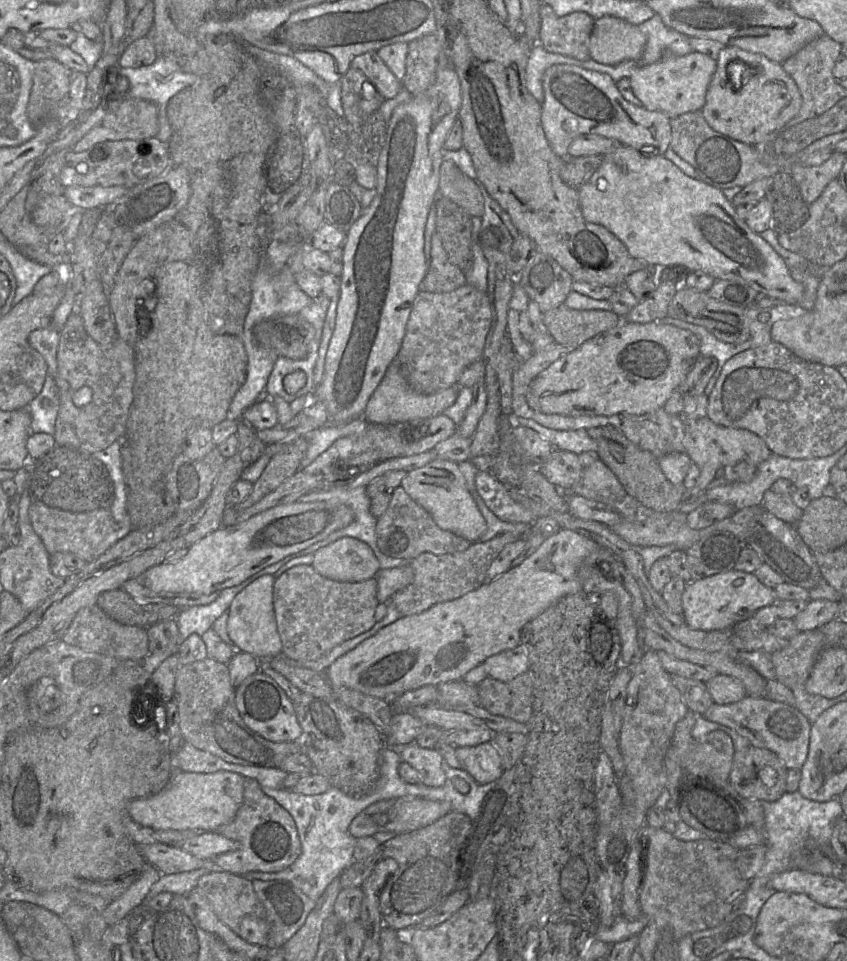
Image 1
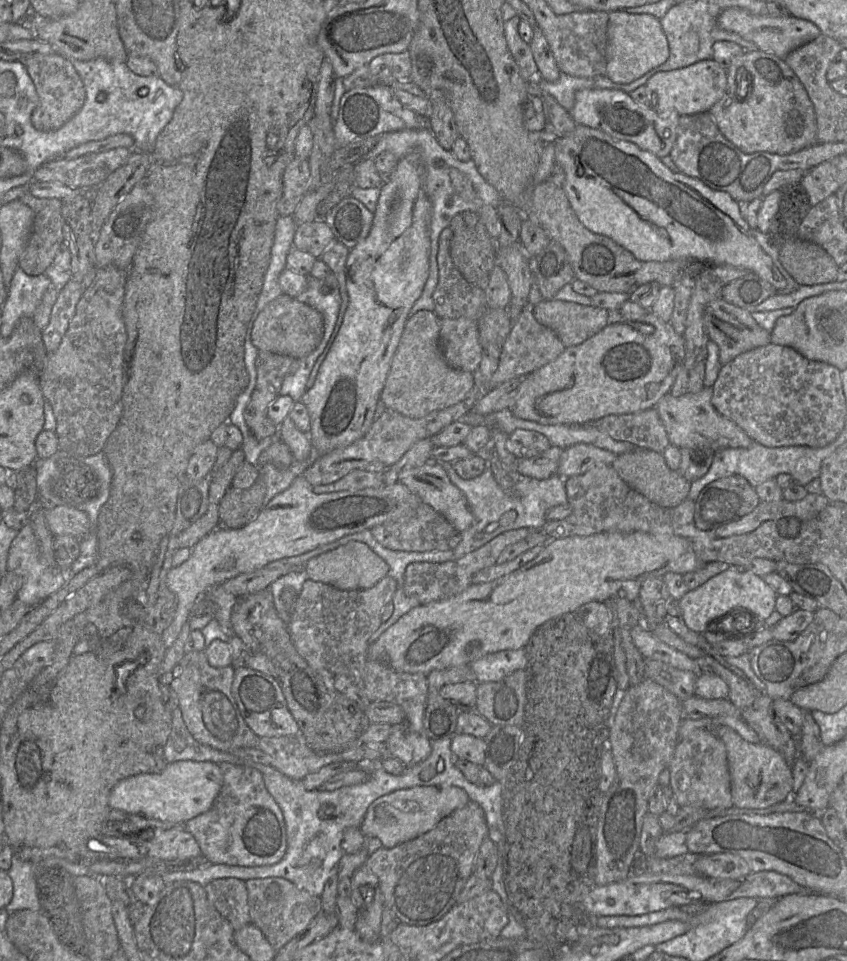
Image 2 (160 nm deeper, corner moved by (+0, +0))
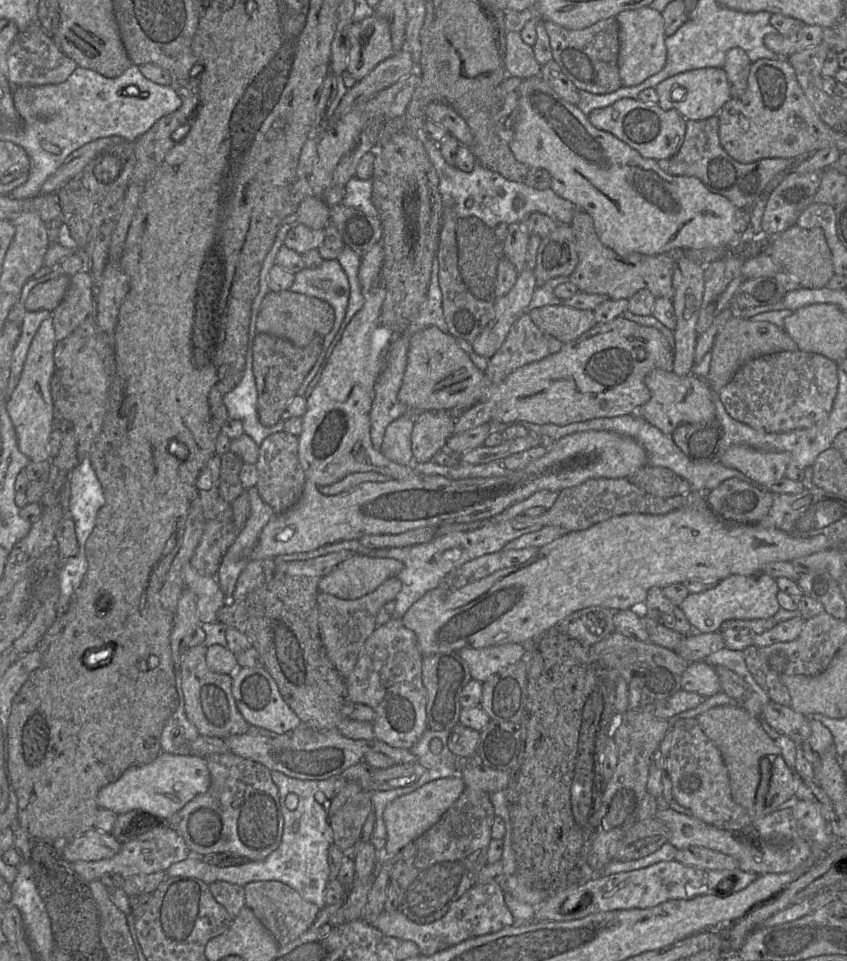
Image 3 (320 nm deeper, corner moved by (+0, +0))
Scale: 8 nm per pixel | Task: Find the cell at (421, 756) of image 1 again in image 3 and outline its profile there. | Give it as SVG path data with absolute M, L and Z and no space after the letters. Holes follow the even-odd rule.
M401 618L378 625L365 641L352 672L346 678L347 702L362 703L375 711L372 721L374 737L396 748L410 749L427 729L427 691L422 682L423 655L417 637L405 627Z

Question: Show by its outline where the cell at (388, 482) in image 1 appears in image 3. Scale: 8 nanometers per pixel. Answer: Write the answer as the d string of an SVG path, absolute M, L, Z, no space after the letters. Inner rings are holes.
M448 410L418 413L411 434L414 463L432 461L438 451L445 449L448 438L454 433L455 420L455 413Z

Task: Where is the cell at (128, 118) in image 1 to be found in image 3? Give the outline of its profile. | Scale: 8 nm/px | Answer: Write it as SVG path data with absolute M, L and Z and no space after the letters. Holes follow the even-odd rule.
M119 136L101 138L72 152L56 172L45 180L41 186L40 194L56 194L70 180L79 178L83 169L99 152L108 147L122 144L124 141L125 139Z

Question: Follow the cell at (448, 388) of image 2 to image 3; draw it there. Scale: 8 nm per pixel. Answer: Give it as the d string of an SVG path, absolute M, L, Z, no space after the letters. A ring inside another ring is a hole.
M619 316L608 323L597 323L590 330L583 333L577 339L563 345L560 351L551 354L539 361L524 365L512 372L505 380L497 385L493 385L485 373L479 370L471 361L470 355L464 352L458 345L457 339L451 334L442 332L436 326L426 327L410 338L407 353L407 364L398 392L398 400L405 404L411 411L420 412L427 410L448 410L457 411L467 409L479 402L488 402L490 404L492 421L502 424L513 424L520 422L529 422L538 425L555 424L559 426L568 425L575 422L583 422L595 418L611 418L623 415L637 413L637 410L647 403L651 397L650 391L645 384L645 377L654 369L672 370L674 362L674 349L668 343L666 338L657 329L648 326L642 326L634 321L630 321L623 316Z

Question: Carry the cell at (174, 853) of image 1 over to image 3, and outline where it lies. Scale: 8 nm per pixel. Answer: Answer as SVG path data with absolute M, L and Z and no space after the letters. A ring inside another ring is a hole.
M92 828L69 842L64 842L62 854L73 863L75 861L97 861L115 856L122 847L111 833Z

